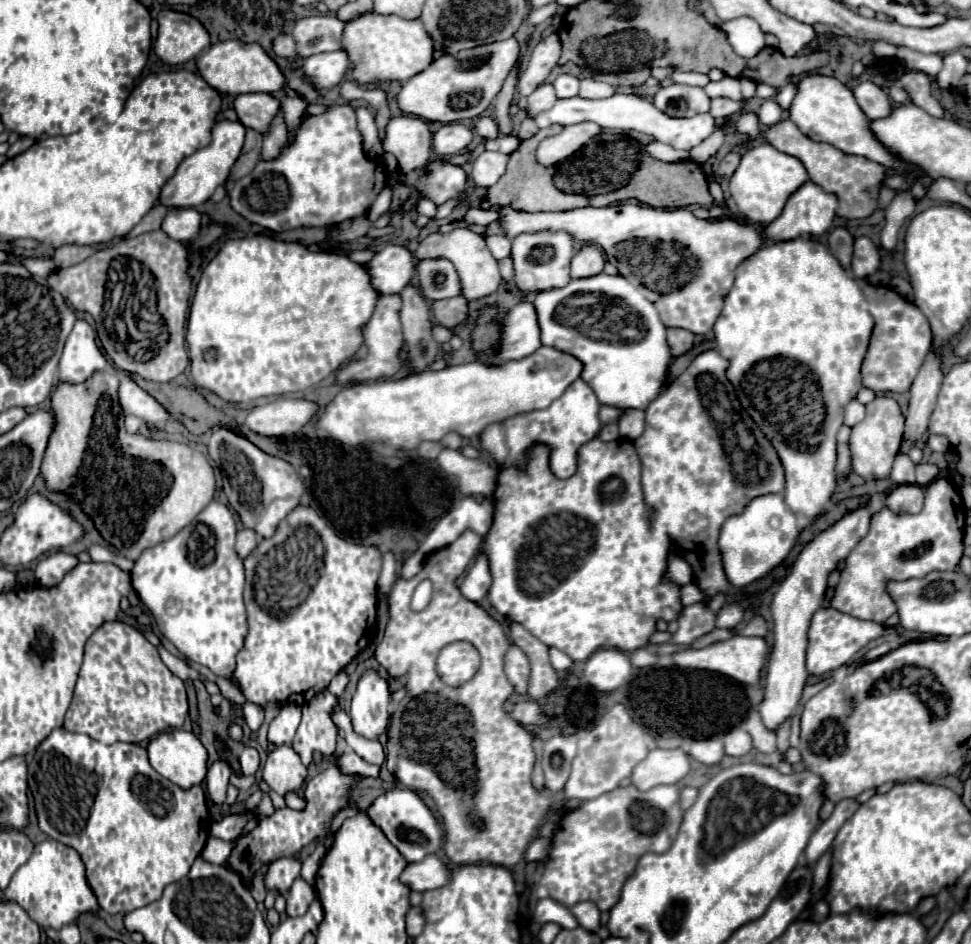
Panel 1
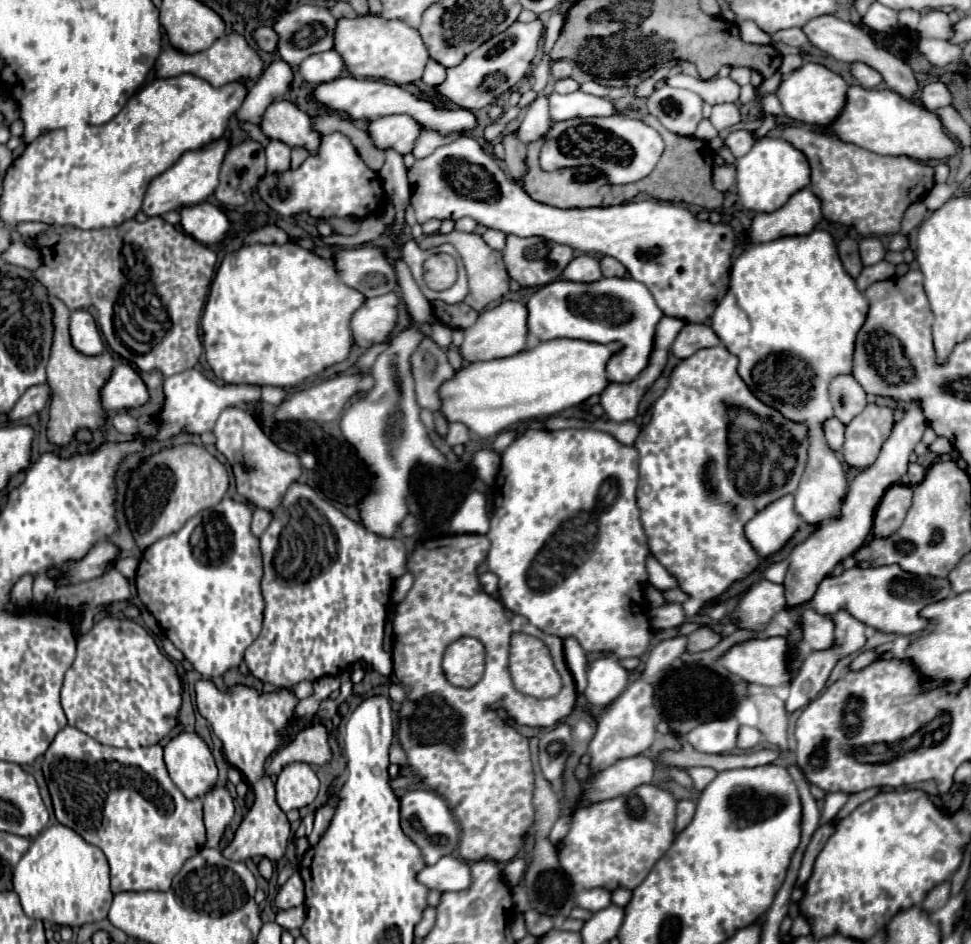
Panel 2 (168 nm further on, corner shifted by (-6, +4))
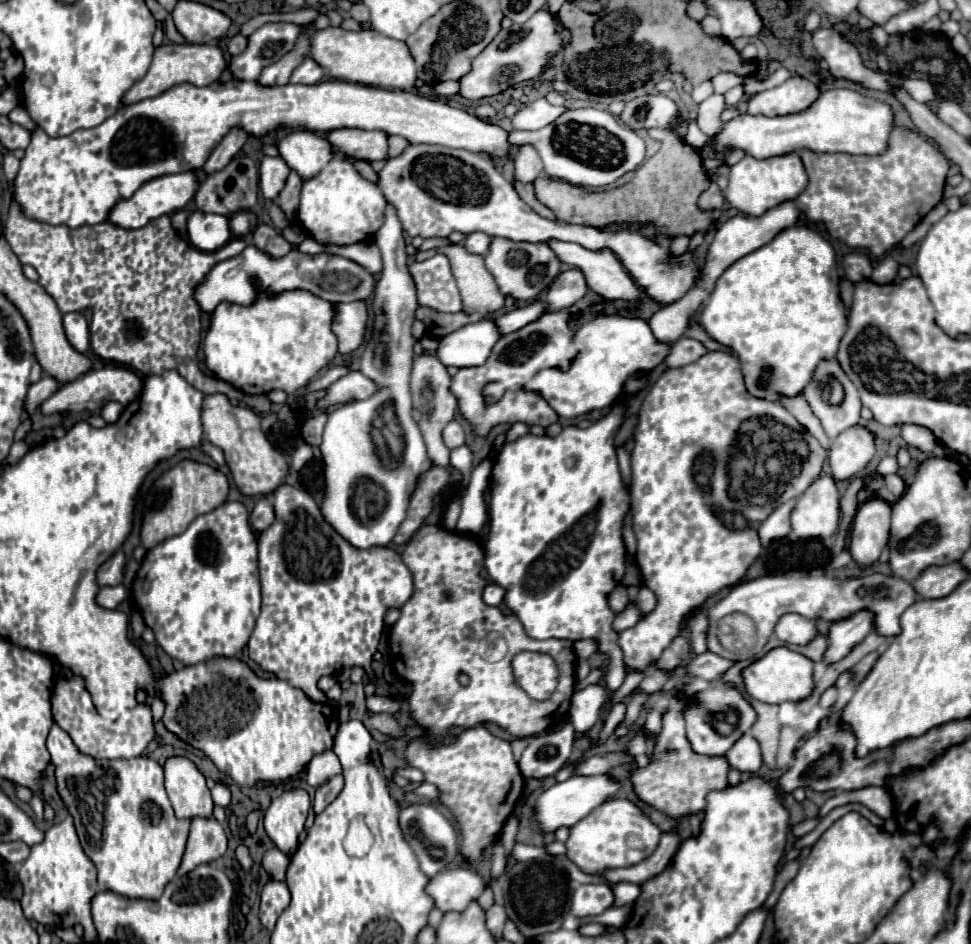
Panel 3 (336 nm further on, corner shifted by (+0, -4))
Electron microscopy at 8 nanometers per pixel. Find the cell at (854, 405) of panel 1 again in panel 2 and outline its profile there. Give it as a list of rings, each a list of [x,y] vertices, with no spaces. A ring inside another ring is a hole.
[[[852,375],[834,377],[834,381],[830,383],[830,399],[834,405],[834,415],[844,425],[848,425],[868,403],[866,393]]]

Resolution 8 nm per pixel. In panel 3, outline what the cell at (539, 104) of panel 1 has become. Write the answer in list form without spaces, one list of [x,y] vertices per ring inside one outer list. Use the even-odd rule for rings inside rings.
[[[524,143],[518,147],[516,155],[514,155],[514,163],[516,163],[516,179],[522,183],[530,183],[536,177],[542,175],[542,159],[536,151],[534,145]]]

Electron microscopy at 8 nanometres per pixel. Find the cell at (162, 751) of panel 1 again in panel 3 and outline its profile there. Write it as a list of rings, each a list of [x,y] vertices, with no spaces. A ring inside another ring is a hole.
[[[168,757],[164,763],[164,777],[176,817],[194,819],[198,815],[212,815],[214,803],[206,785],[206,777],[188,757]]]

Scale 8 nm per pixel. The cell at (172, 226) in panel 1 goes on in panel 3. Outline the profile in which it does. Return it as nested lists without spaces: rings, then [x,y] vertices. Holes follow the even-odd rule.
[[[196,209],[188,217],[188,239],[200,251],[214,253],[232,239],[228,219],[224,215],[202,213]]]

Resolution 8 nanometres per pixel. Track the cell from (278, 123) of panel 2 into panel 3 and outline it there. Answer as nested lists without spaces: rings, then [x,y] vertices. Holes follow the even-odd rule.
[[[298,129],[288,133],[284,139],[276,143],[280,157],[288,163],[290,169],[294,169],[302,179],[310,179],[312,175],[318,175],[320,169],[332,159],[330,143],[324,135]]]

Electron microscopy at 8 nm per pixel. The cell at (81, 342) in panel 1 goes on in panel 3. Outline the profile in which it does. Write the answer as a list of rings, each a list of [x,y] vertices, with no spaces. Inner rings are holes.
[[[66,313],[64,315],[64,331],[66,337],[70,341],[70,345],[80,351],[86,353],[90,349],[90,333],[88,333],[88,323],[80,313]]]

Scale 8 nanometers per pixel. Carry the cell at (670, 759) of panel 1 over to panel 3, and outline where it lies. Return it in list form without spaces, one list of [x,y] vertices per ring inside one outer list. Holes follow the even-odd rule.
[[[572,775],[570,779],[556,783],[554,787],[546,789],[536,807],[536,823],[544,831],[556,831],[558,827],[572,827],[574,823],[582,821],[584,817],[590,815],[596,807],[612,799],[620,791],[622,783],[610,775]]]

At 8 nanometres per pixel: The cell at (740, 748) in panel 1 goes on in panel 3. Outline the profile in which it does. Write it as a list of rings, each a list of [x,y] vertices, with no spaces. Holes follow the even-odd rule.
[[[744,733],[728,751],[726,755],[730,767],[738,769],[738,771],[748,771],[748,773],[756,773],[758,767],[762,765],[762,757],[760,757],[760,745],[756,743],[756,739],[752,739],[750,733]]]

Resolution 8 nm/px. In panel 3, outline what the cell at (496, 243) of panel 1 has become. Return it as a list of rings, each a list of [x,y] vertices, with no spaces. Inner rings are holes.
[[[472,233],[472,235],[466,237],[464,247],[466,247],[468,251],[472,251],[472,253],[486,255],[488,249],[490,249],[490,241],[492,241],[492,239],[490,239],[488,235],[484,235],[484,233]]]

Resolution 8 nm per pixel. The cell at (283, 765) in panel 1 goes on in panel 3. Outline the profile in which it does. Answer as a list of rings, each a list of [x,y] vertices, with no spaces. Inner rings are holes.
[[[302,787],[284,791],[280,797],[272,799],[270,807],[266,809],[264,813],[266,835],[286,855],[296,849],[298,835],[306,823],[308,811],[310,811],[310,797]]]

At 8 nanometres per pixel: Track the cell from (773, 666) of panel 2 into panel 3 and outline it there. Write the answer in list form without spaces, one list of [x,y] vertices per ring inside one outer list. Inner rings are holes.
[[[776,647],[768,651],[762,659],[756,659],[752,665],[742,669],[744,689],[750,697],[764,703],[784,703],[800,701],[812,693],[814,685],[814,663],[804,655],[790,651],[788,647]]]

